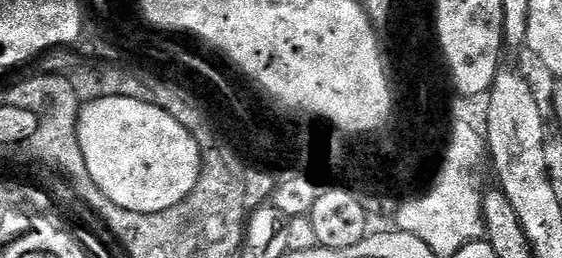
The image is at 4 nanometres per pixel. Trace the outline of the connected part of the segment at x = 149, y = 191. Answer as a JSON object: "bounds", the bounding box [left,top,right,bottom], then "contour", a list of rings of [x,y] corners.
{"bounds":[78,96,202,216],"contour":[[[113,96],[83,103],[78,113],[78,142],[92,182],[96,182],[107,199],[116,202],[116,206],[124,210],[145,216],[184,202],[202,173],[202,151],[198,148],[194,133],[149,99]]]}

